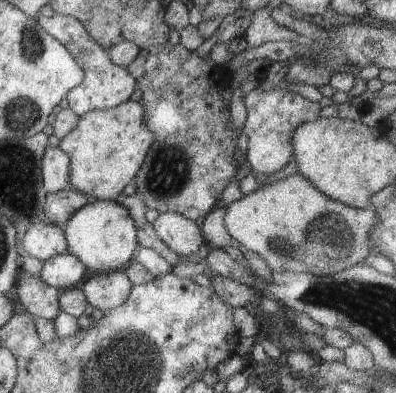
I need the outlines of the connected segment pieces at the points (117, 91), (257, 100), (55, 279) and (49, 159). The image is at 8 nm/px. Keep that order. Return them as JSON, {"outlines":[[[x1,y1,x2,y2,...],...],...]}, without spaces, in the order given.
{"outlines":[[[56,13,51,18,38,14,34,20,37,24,40,24,47,34,53,36,55,40,65,46,65,49,83,70,82,82,65,94,67,107,76,116,81,116,93,110,113,108,129,100,136,89,137,82,123,66,113,65,113,62,110,62,106,50,98,46,97,42,89,37,81,22,78,22,75,18]],[[253,88,243,96,243,104,247,111,243,134,247,136,246,160,252,171,271,175,282,170,291,160,293,130,306,121,319,119,322,102,310,102,295,92,283,90,257,90]],[[63,252,45,260,38,276,41,282,58,291,67,290,77,283,82,283,88,276,85,266,69,252]],[[48,145,41,158,41,167,45,193,55,193,70,187,69,156,63,150]]]}

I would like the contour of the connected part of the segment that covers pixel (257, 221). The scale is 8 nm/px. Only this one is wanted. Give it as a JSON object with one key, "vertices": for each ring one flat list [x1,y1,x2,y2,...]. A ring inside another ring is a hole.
{"vertices":[[297,171,273,184,257,188,229,206,225,206,223,224,225,230,248,251,259,256,272,272,305,272,313,276,325,276,359,265,373,251,369,232,377,226,377,212,372,206,355,209,324,196]]}

